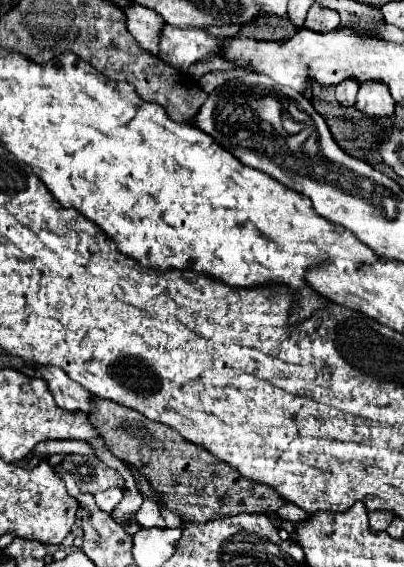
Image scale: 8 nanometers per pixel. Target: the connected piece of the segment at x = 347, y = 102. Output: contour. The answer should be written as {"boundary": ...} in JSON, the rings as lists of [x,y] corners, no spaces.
{"boundary":[[[343,80],[335,88],[335,100],[341,106],[353,106],[355,104],[355,98],[357,98],[357,90],[359,90],[359,84],[355,80]]]}

